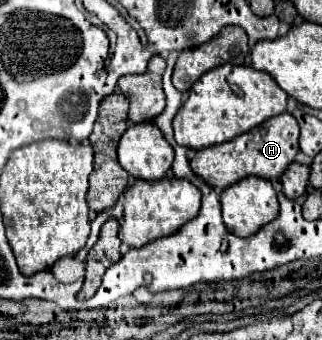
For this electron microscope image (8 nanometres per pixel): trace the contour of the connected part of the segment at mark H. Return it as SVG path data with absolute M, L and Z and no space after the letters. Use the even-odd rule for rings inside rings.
M281 113L273 119L267 119L259 127L235 137L233 141L195 151L195 157L191 159L191 169L209 185L225 189L243 179L245 175L255 175L261 179L279 179L297 153L299 153L299 125L289 113Z

